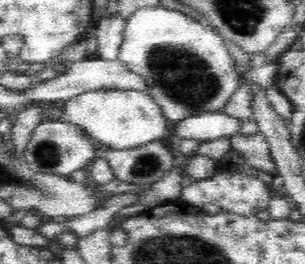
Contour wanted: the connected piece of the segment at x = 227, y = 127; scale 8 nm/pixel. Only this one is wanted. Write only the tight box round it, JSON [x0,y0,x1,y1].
[172,110,243,141]

